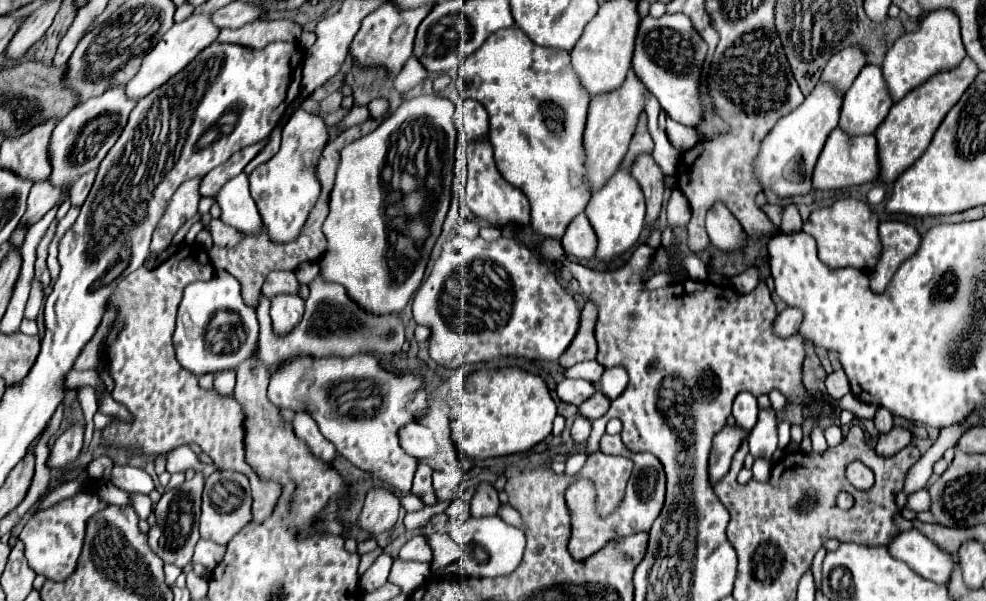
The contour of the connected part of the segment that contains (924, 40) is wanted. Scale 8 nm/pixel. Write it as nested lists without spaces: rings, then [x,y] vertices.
[[[946,8],[928,12],[920,20],[920,28],[916,32],[908,32],[908,34],[900,36],[884,58],[882,70],[884,70],[884,78],[888,82],[888,90],[894,98],[894,102],[904,98],[916,86],[924,84],[930,76],[934,76],[942,70],[956,68],[964,56],[966,56],[966,50],[960,40],[958,16]]]

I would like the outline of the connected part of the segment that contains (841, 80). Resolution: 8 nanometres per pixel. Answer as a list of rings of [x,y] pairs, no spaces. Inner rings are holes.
[[[858,44],[856,46],[848,46],[848,48],[840,50],[838,54],[834,54],[830,58],[830,62],[826,64],[820,80],[830,82],[840,92],[846,92],[864,66],[866,66],[866,52],[864,52],[864,48],[858,46]]]

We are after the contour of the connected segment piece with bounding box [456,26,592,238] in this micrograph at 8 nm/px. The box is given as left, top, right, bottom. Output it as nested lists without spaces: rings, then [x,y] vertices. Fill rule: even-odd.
[[[518,26],[494,32],[480,50],[458,68],[456,88],[462,98],[484,104],[490,120],[490,144],[498,172],[520,188],[532,206],[532,228],[558,238],[590,202],[582,134],[590,96],[580,88],[570,54],[534,44]]]

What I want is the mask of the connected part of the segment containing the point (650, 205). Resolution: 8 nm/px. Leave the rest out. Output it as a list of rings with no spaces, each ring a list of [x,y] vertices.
[[[652,154],[638,156],[632,164],[632,176],[638,180],[644,198],[646,198],[646,226],[656,222],[660,208],[662,208],[662,194],[664,194],[664,174],[660,166],[654,162]]]

